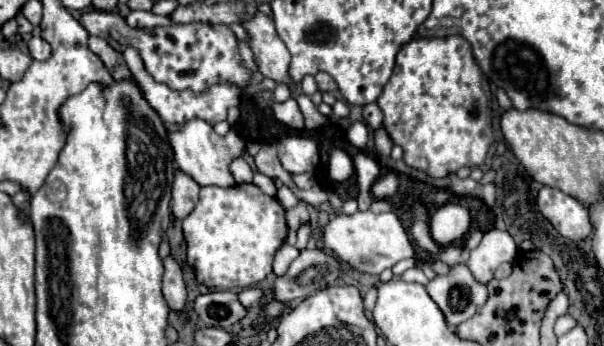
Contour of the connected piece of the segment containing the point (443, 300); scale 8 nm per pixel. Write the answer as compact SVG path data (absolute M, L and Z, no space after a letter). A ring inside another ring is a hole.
M466 264L450 266L448 274L438 274L426 284L430 298L444 312L450 328L472 318L486 302L486 286L472 278Z

